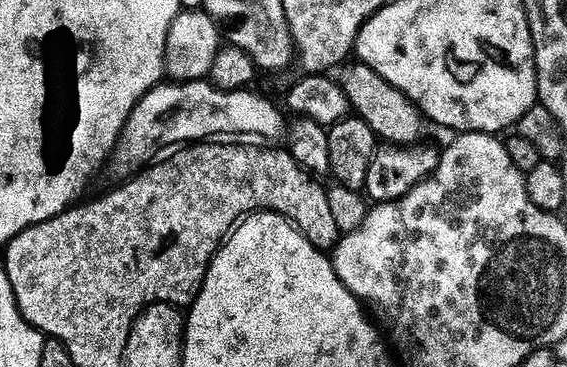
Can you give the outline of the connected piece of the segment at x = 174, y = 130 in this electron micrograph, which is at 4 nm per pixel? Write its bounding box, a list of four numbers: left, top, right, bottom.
[109,78,287,181]

